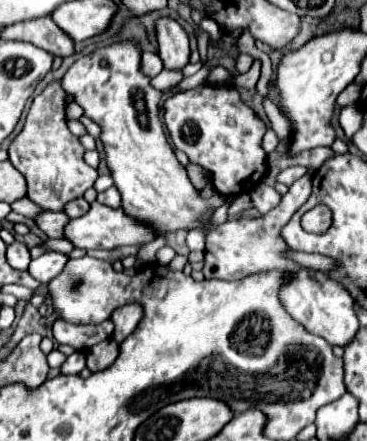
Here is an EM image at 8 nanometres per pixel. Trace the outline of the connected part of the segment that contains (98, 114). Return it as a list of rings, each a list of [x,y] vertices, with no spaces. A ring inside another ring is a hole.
[[[124,40],[124,42],[114,42],[108,48],[98,48],[92,54],[86,54],[78,58],[68,72],[62,78],[62,88],[70,94],[74,94],[74,100],[84,108],[84,116],[94,120],[102,132],[100,140],[104,144],[104,154],[106,154],[106,164],[110,168],[114,186],[122,194],[122,208],[126,214],[148,222],[154,226],[158,236],[170,232],[170,230],[192,230],[198,226],[206,226],[206,222],[198,222],[198,218],[212,206],[220,206],[218,194],[214,194],[210,200],[200,198],[196,188],[192,186],[186,168],[180,166],[176,160],[176,154],[166,138],[162,120],[160,120],[160,100],[164,94],[174,96],[182,92],[180,88],[172,90],[156,90],[150,84],[150,76],[142,72],[142,46],[138,40]]]

